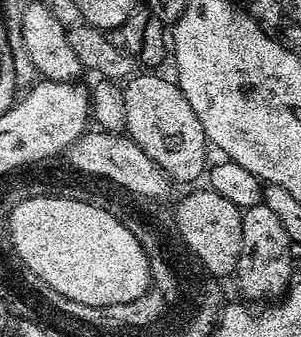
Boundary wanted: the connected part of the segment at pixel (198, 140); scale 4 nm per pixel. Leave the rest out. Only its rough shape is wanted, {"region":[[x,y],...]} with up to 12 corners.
{"region":[[163,73],[122,84],[125,131],[176,184],[204,178],[209,144]]}

